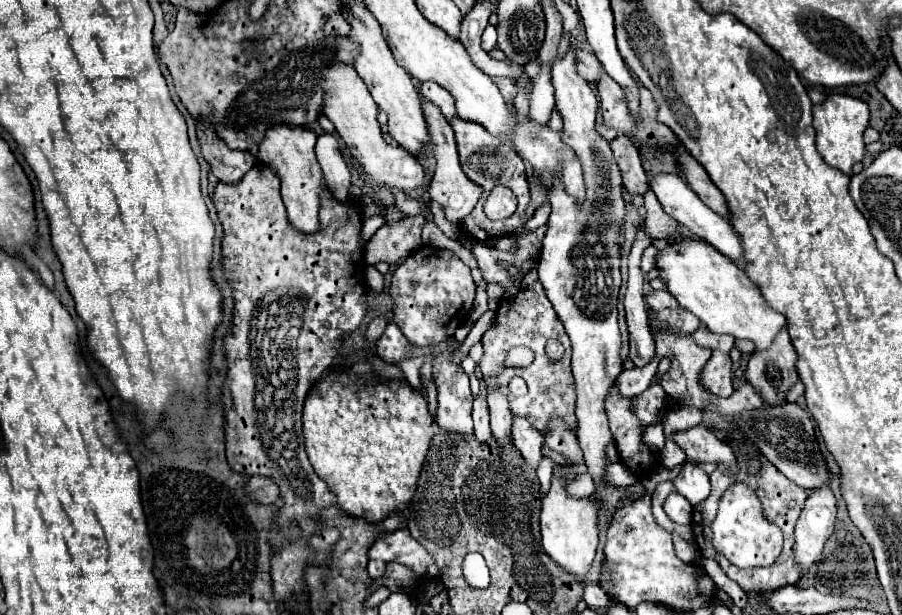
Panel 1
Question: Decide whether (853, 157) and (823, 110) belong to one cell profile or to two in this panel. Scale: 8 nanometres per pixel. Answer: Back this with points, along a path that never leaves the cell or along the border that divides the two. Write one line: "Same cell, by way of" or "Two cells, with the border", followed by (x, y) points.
Same cell, by way of (855, 154), (825, 130)

